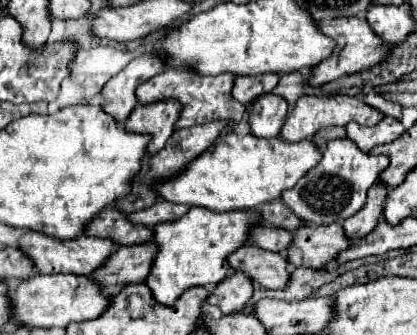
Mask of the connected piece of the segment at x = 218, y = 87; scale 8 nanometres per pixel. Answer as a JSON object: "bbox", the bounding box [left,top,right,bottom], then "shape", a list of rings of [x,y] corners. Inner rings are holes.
{"bbox":[136,67,244,131],"shape":[[[168,67],[164,73],[154,75],[150,81],[142,83],[136,89],[136,97],[144,105],[146,103],[156,103],[156,101],[162,101],[162,99],[168,99],[168,97],[178,99],[184,105],[184,109],[180,113],[176,129],[192,127],[196,123],[230,119],[230,129],[226,129],[226,131],[232,131],[240,123],[240,119],[244,115],[244,105],[238,103],[238,101],[234,101],[234,97],[232,97],[234,79],[236,79],[234,73],[226,73],[226,75],[220,73],[220,75],[214,75],[214,77],[198,77],[198,73],[190,73],[190,69]]]}

